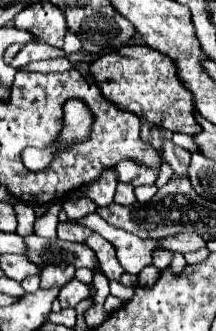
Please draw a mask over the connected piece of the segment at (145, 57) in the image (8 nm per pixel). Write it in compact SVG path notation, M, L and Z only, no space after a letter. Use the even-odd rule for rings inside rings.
M130 44L108 54L100 54L90 64L90 74L102 90L104 98L112 102L116 108L132 112L140 120L146 120L170 132L182 132L190 136L200 132L200 126L192 116L192 94L188 94L182 82L178 82L176 68L172 66L172 60L168 60L168 56L148 46Z

